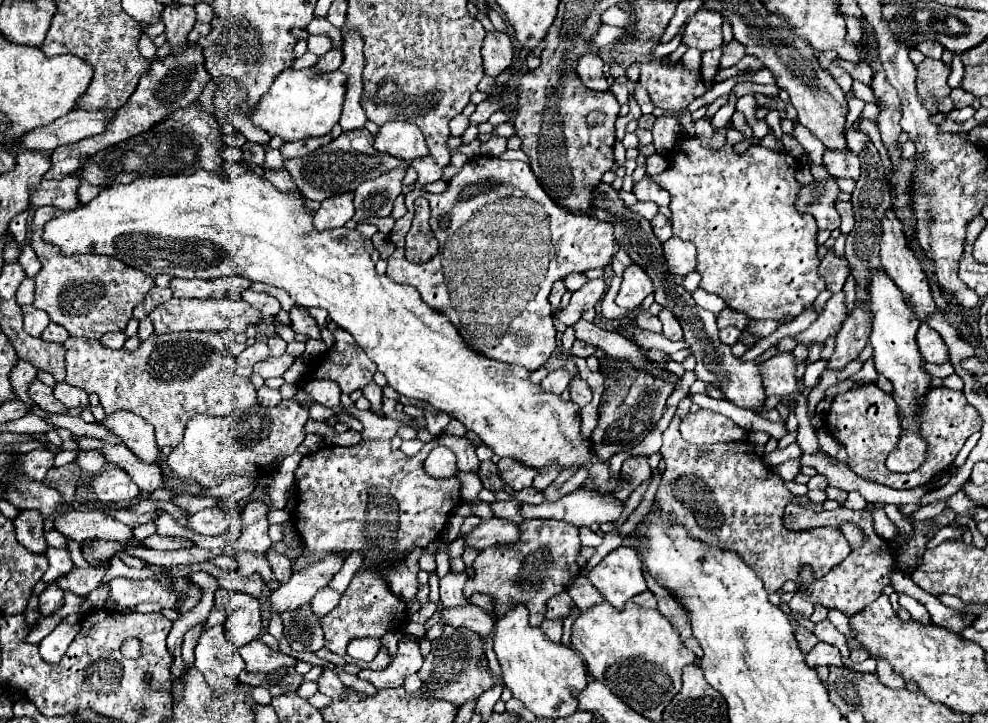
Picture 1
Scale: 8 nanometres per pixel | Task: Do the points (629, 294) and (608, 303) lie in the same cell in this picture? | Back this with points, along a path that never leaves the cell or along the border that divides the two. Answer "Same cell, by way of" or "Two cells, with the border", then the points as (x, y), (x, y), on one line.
Two cells, with the border (622, 277), (623, 282), (621, 282), (621, 289), (619, 294), (617, 294), (616, 303), (617, 306), (632, 311)

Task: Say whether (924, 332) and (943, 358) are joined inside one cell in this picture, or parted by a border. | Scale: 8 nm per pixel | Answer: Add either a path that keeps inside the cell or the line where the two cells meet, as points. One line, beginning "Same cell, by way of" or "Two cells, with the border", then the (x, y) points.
Same cell, by way of (938, 341)

